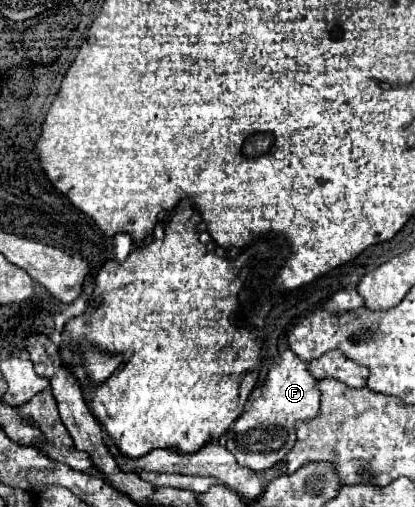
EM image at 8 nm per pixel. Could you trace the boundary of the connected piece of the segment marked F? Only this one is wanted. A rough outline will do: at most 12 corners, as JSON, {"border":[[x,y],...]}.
{"border":[[283,351],[227,431],[237,463],[265,471],[319,415],[307,361]]}

